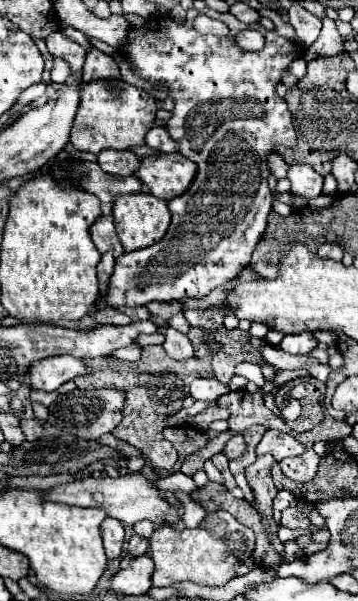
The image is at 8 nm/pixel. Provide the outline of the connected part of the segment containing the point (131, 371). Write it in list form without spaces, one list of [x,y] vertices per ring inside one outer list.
[[[145,346],[137,362],[125,362],[115,356],[93,358],[85,362],[89,366],[89,372],[75,378],[75,384],[79,388],[119,388],[127,394],[123,420],[113,430],[113,436],[137,446],[155,470],[171,470],[177,462],[177,450],[171,446],[171,442],[163,438],[161,432],[167,418],[181,410],[183,398],[189,396],[189,384],[199,376],[213,376],[209,370],[205,370],[205,362],[199,358],[191,358],[187,362],[173,362],[161,346]]]

